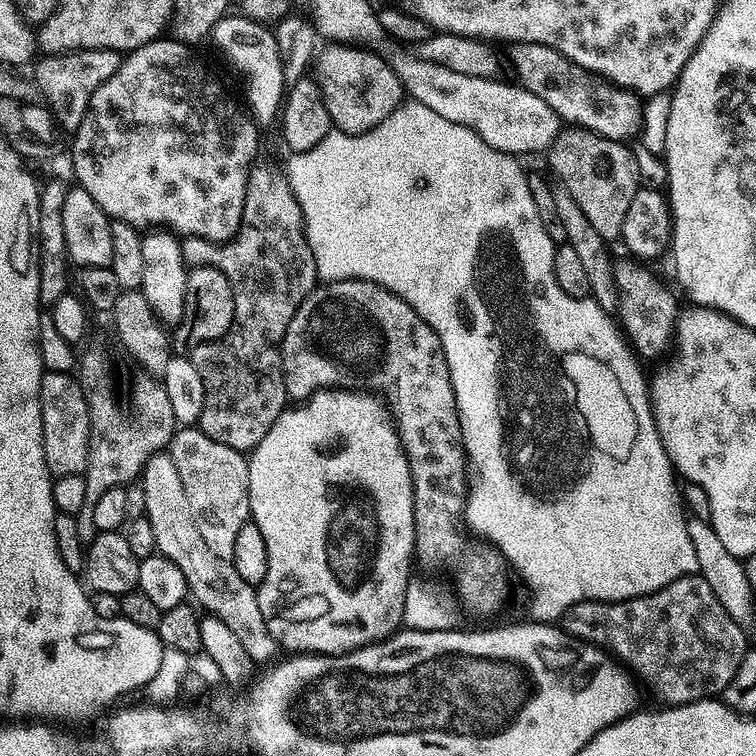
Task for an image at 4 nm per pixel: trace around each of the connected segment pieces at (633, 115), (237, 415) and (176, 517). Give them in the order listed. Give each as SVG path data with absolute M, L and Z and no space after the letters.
M508 44L508 60L512 63L515 83L538 94L565 125L585 128L611 140L631 141L641 129L642 104L633 93L625 92L570 62L558 50L541 44Z
M257 162L251 165L248 169L248 185L246 186L244 198L244 216L240 219L240 228L237 229L236 233L229 240L223 242L219 240L207 240L201 236L185 236L181 239L180 245L182 246L182 258L185 264L192 268L210 266L211 268L222 270L222 274L226 274L226 278L230 282L230 290L234 290L234 322L230 326L230 330L220 340L198 346L190 353L190 358L194 362L194 366L198 366L198 375L202 378L202 387L206 389L206 398L202 398L202 414L200 415L198 426L214 442L220 442L222 446L230 446L234 450L248 454L258 446L258 442L262 442L262 438L266 438L270 426L274 426L274 422L284 413L284 409L289 403L288 391L284 385L280 344L284 341L286 326L290 326L290 318L294 318L298 306L302 306L302 302L318 284L314 254L308 245L308 235L304 232L304 215L298 206L298 198L294 198L294 190L290 186L287 175L281 169L279 172L272 164Z
M162 451L150 457L144 463L144 471L140 473L138 482L142 486L142 494L146 494L144 515L154 530L156 551L159 555L170 558L170 562L174 562L174 566L182 570L189 597L200 608L204 607L203 611L207 615L230 626L231 632L238 637L253 662L271 661L271 656L278 652L278 645L270 630L266 630L266 618L262 618L262 610L258 607L260 598L257 589L238 575L231 560L218 558L218 554L213 554L210 546L206 546L198 526L194 526L194 514L190 514L182 477L178 475L171 455Z

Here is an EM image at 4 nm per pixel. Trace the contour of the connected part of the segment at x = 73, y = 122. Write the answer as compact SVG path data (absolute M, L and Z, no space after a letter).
M99 48L44 54L35 61L36 88L44 95L53 118L68 131L68 134L75 134L78 126L82 126L82 118L86 118L90 98L94 98L94 90L98 90L98 86L102 86L106 78L116 73L121 59L121 53L113 48Z

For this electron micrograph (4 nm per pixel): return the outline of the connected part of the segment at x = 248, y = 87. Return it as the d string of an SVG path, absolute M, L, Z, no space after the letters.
M229 14L223 16L214 26L210 37L211 43L216 43L216 48L232 63L232 68L236 72L240 72L240 76L244 79L244 96L248 99L247 111L250 113L253 121L257 125L277 123L278 117L282 112L282 105L286 95L286 85L284 83L284 57L278 50L276 38L271 27L265 26L261 21L249 20L243 14Z

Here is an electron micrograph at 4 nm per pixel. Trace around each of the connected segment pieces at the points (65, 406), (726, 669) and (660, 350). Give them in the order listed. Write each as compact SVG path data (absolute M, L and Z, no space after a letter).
M45 372L40 383L40 409L42 446L48 471L53 477L81 475L90 458L90 410L79 379L66 372Z
M698 574L678 578L649 596L635 596L633 600L583 600L564 612L562 627L573 640L591 644L623 665L636 680L640 679L639 687L644 687L664 706L719 697L750 647L750 641L744 637L745 629L726 614L726 606L714 598L706 578Z
M630 258L627 259L622 261L621 264L619 261L615 265L616 289L620 295L618 309L620 320L618 318L618 322L631 351L641 361L643 361L642 359L656 360L665 354L667 348L669 351L675 337L675 326L678 322L676 300L660 281L652 281L650 277L643 276L634 266L635 261Z

